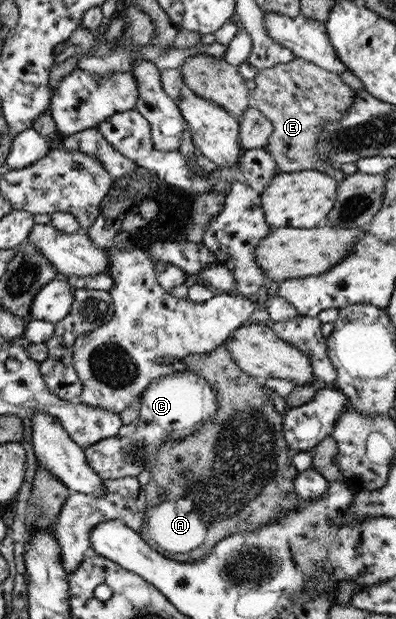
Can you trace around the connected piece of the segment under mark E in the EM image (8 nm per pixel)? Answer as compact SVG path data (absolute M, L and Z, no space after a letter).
M300 57L261 68L254 82L255 88L250 93L250 99L253 107L271 123L272 133L264 149L272 156L278 171L291 173L315 169L330 173L330 166L321 162L312 151L314 139L322 123L339 120L349 110L354 91L341 81L339 74L325 71Z

